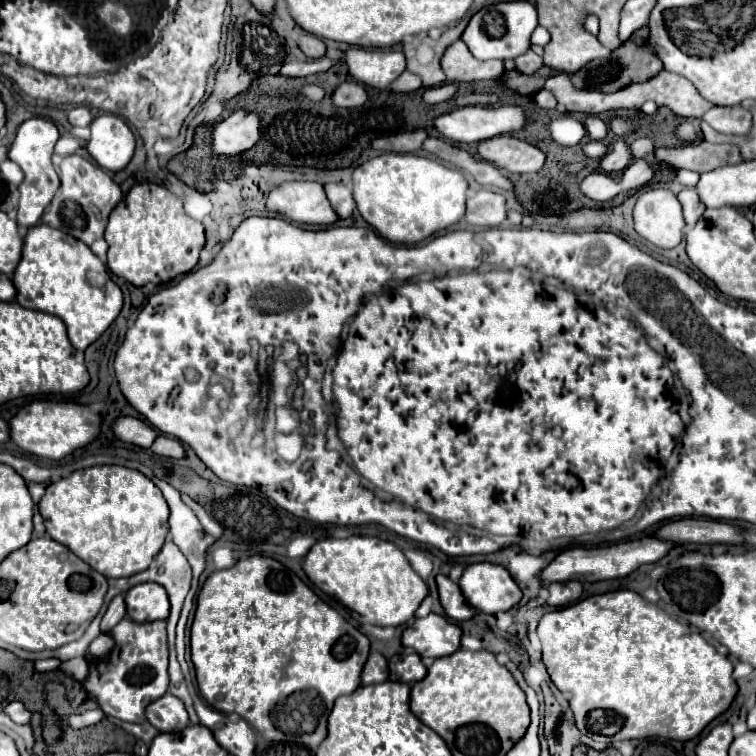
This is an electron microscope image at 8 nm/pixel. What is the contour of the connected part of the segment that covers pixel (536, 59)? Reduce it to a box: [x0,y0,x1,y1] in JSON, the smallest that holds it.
[516,51,542,73]

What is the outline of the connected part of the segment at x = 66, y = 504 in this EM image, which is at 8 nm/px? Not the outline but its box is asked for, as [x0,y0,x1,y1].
[38,465,170,577]

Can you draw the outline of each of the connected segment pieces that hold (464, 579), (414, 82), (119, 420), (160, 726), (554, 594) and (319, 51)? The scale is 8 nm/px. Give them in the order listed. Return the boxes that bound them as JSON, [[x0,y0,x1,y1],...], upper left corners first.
[[460,563,522,615],[392,71,422,93],[112,417,156,447],[146,693,190,733],[548,581,582,607],[298,35,326,59]]

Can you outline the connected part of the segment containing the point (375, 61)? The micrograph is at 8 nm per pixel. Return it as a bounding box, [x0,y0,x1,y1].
[344,47,406,89]

